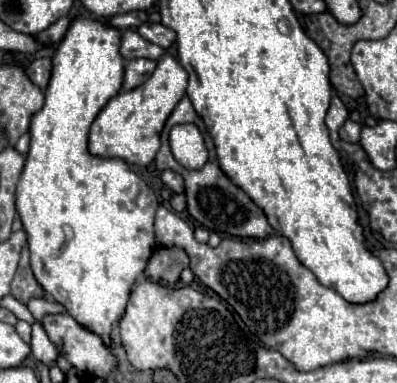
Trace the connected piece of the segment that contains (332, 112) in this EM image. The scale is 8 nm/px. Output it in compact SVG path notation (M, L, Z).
M332 97L332 103L330 103L330 109L328 109L328 115L326 115L326 125L330 129L330 133L338 133L338 129L344 125L344 121L348 119L348 107L342 103L340 97Z

